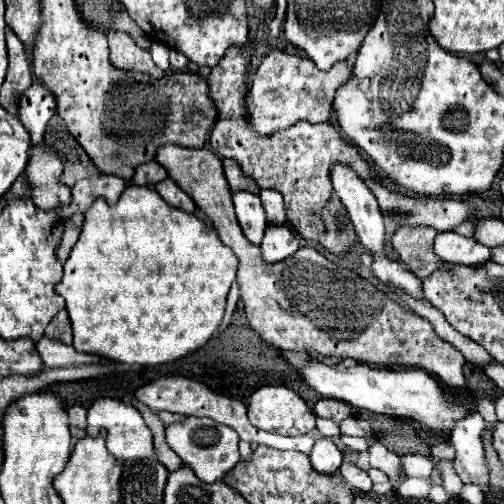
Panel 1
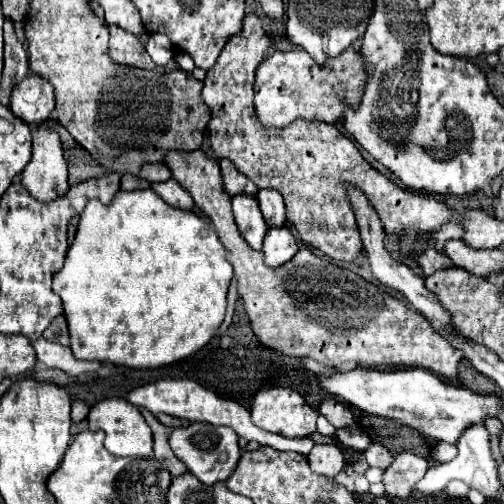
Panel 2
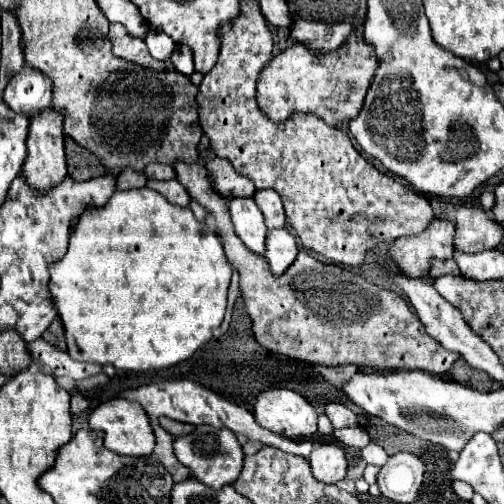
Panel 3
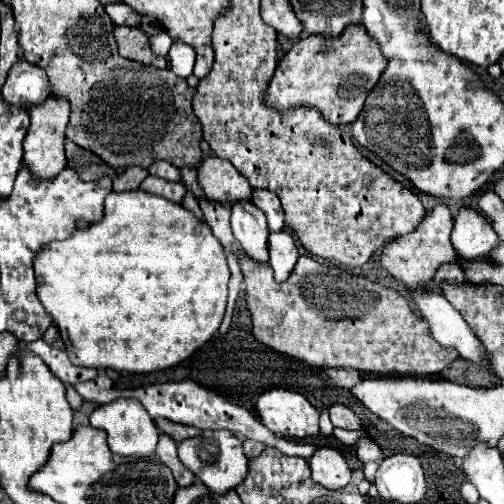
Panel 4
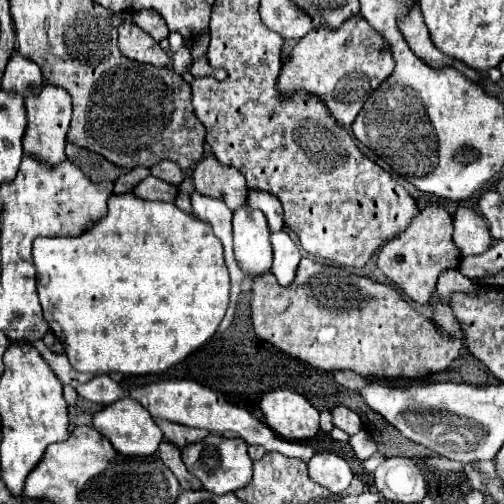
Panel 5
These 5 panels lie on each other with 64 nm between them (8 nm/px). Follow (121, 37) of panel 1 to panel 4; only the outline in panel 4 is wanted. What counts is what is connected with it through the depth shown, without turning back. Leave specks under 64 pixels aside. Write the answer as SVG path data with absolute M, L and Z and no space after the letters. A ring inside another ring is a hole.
M114 26L114 38L118 42L118 54L128 60L136 60L142 64L166 66L166 60L160 60L152 54L148 46L148 36L138 28L128 26Z

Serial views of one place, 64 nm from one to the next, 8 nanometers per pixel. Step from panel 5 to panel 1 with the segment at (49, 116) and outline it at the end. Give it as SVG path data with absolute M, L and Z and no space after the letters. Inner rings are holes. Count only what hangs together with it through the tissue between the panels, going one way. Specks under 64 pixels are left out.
M46 144L36 146L26 166L26 174L28 182L34 188L32 202L40 210L48 212L72 202L72 190L58 180L60 172L62 172L62 162L52 152L52 148L46 148Z

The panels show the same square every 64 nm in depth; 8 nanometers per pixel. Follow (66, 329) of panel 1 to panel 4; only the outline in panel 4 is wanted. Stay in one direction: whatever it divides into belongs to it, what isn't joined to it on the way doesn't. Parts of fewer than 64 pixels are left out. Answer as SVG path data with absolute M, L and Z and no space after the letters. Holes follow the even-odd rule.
M52 324L46 332L44 332L44 342L48 342L50 346L56 346L56 348L62 348L64 350L64 342L60 340L60 332L58 332L58 328Z

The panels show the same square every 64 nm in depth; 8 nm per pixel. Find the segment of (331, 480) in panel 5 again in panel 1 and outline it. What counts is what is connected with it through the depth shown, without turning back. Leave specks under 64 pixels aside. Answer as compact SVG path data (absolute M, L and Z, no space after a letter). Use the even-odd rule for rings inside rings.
M322 438L322 440L316 440L312 452L308 454L310 456L310 462L312 462L312 468L316 472L322 472L322 474L332 474L340 468L342 464L342 452L338 450L338 446L328 440L328 438Z

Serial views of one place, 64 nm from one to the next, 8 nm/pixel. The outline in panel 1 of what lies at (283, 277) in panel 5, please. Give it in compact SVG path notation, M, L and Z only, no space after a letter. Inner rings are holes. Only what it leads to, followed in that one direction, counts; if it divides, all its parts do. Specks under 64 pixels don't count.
M268 226L260 248L266 262L280 262L292 256L300 246L294 232L288 226Z

